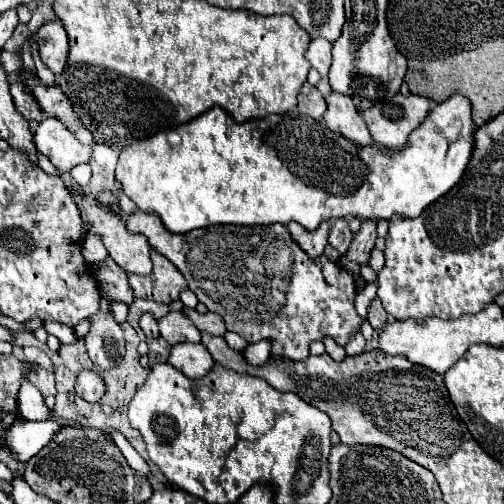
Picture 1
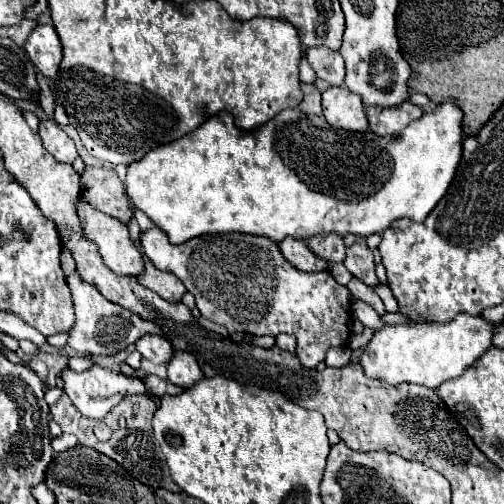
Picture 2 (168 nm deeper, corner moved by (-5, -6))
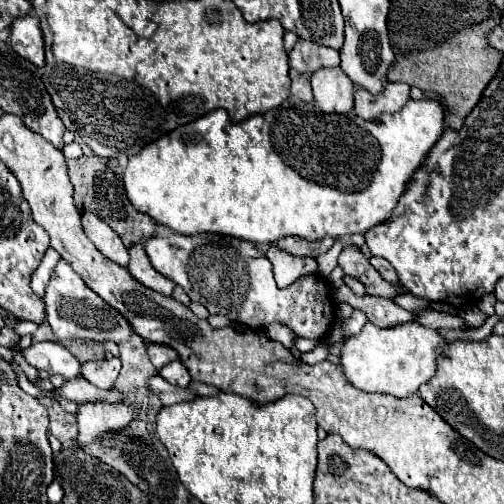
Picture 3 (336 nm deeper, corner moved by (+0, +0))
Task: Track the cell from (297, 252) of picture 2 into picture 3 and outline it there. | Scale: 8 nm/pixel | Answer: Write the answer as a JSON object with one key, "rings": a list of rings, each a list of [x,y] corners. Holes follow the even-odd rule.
{"rings":[[[271,245],[265,255],[273,263],[275,281],[277,281],[279,287],[287,287],[287,285],[291,285],[295,279],[299,279],[303,275],[317,273],[317,261],[313,257],[289,255],[289,253],[277,249],[277,245]]]}

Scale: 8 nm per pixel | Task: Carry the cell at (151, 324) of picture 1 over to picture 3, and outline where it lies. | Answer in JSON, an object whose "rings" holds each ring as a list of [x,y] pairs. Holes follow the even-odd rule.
{"rings":[[[145,341],[145,347],[147,347],[147,355],[151,359],[151,363],[157,367],[157,371],[167,365],[169,361],[177,359],[177,353],[169,347],[169,345],[161,345],[161,343],[151,343],[151,341]]]}

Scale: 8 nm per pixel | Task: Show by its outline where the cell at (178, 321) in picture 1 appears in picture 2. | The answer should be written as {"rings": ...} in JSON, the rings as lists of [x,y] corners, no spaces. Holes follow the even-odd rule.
{"rings":[[[72,273],[66,277],[66,283],[70,287],[72,299],[74,299],[74,327],[68,331],[68,347],[76,353],[92,353],[92,355],[114,355],[120,349],[126,349],[128,345],[134,345],[142,335],[163,335],[161,329],[154,327],[154,323],[140,319],[138,315],[130,313],[128,309],[110,303],[100,295],[100,291],[80,279],[78,273]]]}

